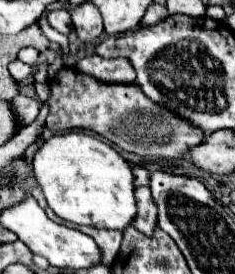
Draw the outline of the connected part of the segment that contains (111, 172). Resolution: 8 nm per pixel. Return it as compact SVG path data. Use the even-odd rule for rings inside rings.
M74 131L54 135L34 155L34 177L48 207L70 223L124 231L136 215L130 165L98 137Z

